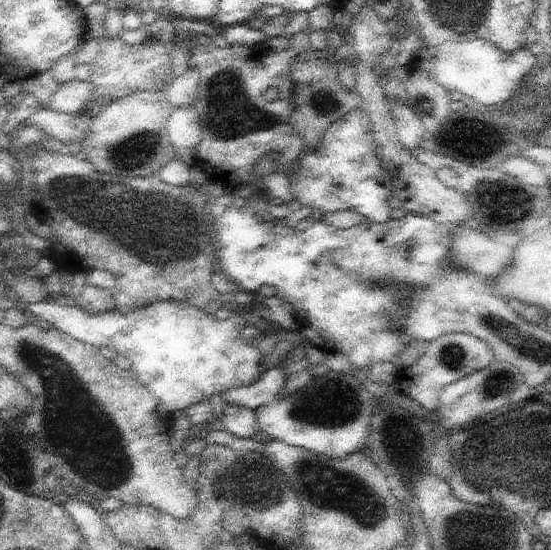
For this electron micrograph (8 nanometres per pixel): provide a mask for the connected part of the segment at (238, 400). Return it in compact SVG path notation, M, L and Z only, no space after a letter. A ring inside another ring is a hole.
M280 363L267 370L256 383L228 389L224 393L224 403L235 403L256 410L261 405L271 403L275 397L281 398L281 389L285 387L285 381L287 381L285 365Z

